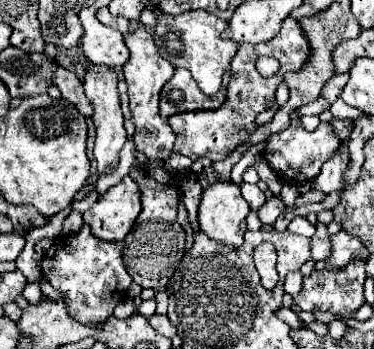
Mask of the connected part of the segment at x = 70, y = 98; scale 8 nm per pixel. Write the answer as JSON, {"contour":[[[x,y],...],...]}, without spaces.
{"contour":[[[58,66],[52,74],[52,82],[54,86],[58,86],[58,90],[62,92],[62,98],[70,104],[74,104],[82,116],[90,118],[90,102],[86,100],[86,94],[84,94],[84,86],[82,82],[78,80],[78,76],[62,66]]]}

